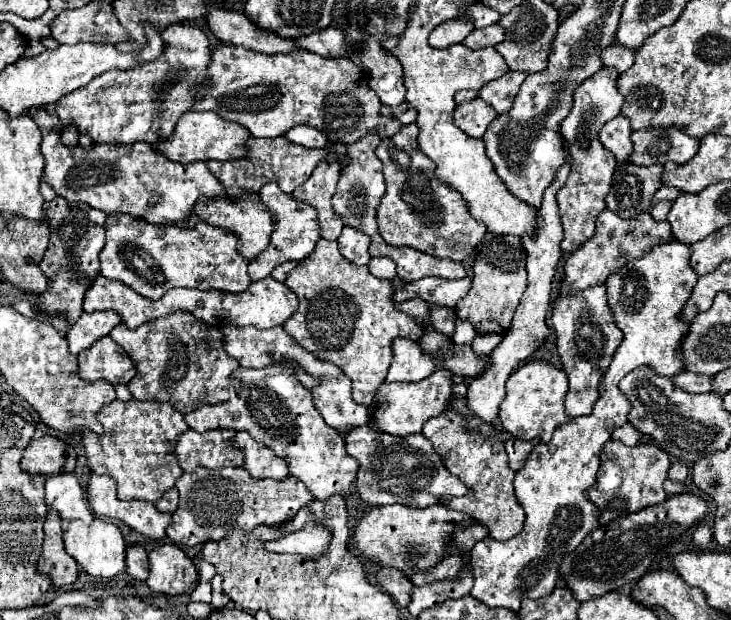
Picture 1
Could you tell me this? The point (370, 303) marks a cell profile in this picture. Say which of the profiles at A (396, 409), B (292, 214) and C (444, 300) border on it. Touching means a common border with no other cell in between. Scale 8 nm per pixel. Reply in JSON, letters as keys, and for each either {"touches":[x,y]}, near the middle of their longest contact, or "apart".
{"A":{"touches":[374,393]},"B":{"touches":[311,252]},"C":{"touches":[391,297]}}

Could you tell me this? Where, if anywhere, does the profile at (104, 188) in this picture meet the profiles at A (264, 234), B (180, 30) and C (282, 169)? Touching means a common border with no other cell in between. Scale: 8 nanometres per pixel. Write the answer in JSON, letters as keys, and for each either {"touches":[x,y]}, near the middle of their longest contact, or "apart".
{"A":{"touches":[196,203]},"B":{"touches":[124,144]},"C":{"touches":[215,177]}}

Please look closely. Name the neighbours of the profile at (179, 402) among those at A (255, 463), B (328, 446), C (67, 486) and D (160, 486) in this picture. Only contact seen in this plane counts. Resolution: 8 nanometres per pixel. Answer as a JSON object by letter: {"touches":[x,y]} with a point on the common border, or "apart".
{"A":"apart","B":{"touches":[222,401]},"C":"apart","D":{"touches":[160,401]}}

